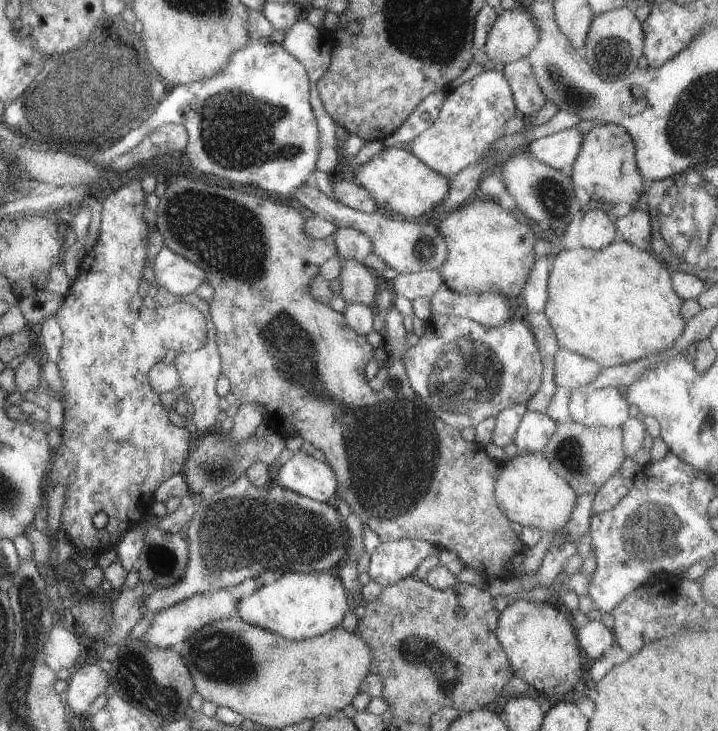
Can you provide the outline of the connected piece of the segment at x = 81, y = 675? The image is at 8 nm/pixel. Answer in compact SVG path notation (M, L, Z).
M94 662L93 665L76 665L67 679L65 690L60 694L65 706L83 715L89 704L105 692L110 680L107 672Z

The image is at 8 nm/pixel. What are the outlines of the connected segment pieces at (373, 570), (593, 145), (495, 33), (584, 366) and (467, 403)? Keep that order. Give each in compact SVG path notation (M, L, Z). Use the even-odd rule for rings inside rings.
M419 539L380 541L379 547L375 548L374 551L370 553L370 561L366 572L373 582L379 584L380 587L386 587L410 575L424 558L437 554L437 552L438 549L432 544Z
M595 125L582 134L579 150L570 164L570 177L574 189L585 191L591 199L601 202L626 202L633 206L643 192L642 178L634 161L634 144L627 131L619 125Z
M519 6L495 17L481 48L489 65L502 67L524 57L535 46L538 36L532 18Z
M559 347L554 352L552 361L553 384L564 391L587 384L605 368L597 361Z
M432 314L426 320L424 324L424 332L418 338L418 341L408 348L402 358L402 365L405 371L406 379L408 380L411 390L425 403L425 406L433 413L441 422L452 426L453 428L461 430L470 426L474 428L479 422L489 417L494 417L501 410L515 406L516 404L525 404L529 398L536 393L538 386L540 385L540 372L542 371L543 364L538 353L534 336L527 329L527 324L521 318L521 316L514 316L507 321L499 325L498 327L486 327L482 324L477 324L472 320L462 319L451 315Z

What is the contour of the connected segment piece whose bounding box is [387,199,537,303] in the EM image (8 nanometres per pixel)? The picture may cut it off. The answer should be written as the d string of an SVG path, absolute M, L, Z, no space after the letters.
M487 199L467 200L438 220L436 231L445 241L445 260L438 269L397 273L387 282L393 296L403 296L410 301L430 297L443 284L461 294L497 293L519 303L519 294L535 258L531 247L537 237L530 223Z

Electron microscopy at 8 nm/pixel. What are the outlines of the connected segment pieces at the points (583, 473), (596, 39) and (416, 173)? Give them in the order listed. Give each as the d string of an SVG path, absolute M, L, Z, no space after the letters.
M569 420L557 423L541 453L576 495L595 493L609 477L613 476L627 457L622 449L620 427L608 429L597 425L582 425Z
M619 7L595 15L589 23L582 53L591 70L604 81L617 80L629 74L636 66L642 54L643 29L635 19L634 12L627 7Z
M384 147L379 154L372 156L358 166L352 178L331 182L332 198L347 208L370 213L378 207L391 212L395 217L405 219L422 218L448 191L449 179L428 169L411 154L407 147Z

